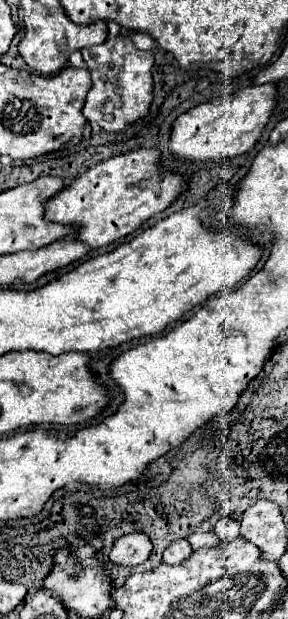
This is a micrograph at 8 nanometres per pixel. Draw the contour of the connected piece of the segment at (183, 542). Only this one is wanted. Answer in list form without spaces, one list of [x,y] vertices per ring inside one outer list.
[[[175,539],[165,551],[163,551],[163,561],[169,563],[169,565],[175,565],[175,563],[181,563],[189,557],[191,553],[191,545],[187,539]]]

